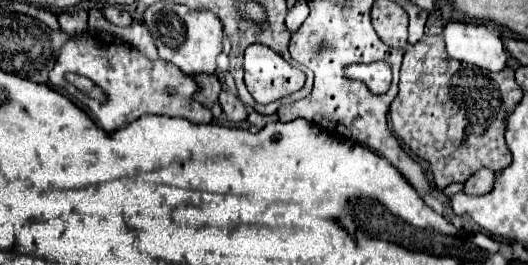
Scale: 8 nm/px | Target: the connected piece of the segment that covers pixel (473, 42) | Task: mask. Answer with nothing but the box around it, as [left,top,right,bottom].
[443,22,507,72]

